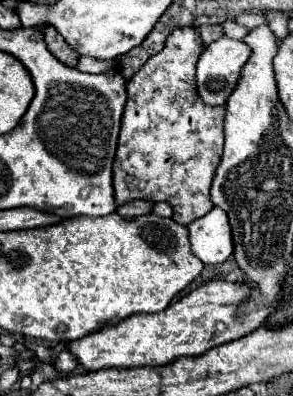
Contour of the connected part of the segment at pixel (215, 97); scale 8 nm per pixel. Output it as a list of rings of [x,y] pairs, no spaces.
[[[221,37],[207,45],[197,61],[199,99],[211,107],[225,105],[247,57],[249,47],[243,41]]]

